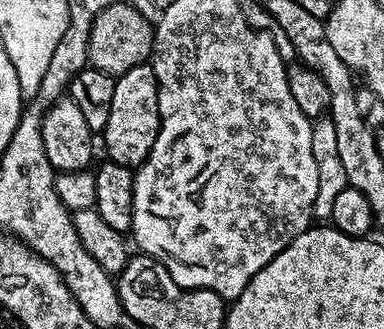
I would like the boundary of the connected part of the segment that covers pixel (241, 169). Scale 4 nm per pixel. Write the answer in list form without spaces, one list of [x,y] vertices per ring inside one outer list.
[[[221,17],[215,21],[177,21],[177,33],[171,31],[169,37],[154,32],[151,64],[157,80],[160,131],[148,153],[148,159],[136,170],[133,179],[131,237],[132,240],[133,237],[137,240],[137,245],[141,248],[138,250],[144,256],[154,257],[159,263],[163,263],[163,267],[167,267],[171,279],[180,289],[210,289],[229,303],[240,295],[243,287],[247,287],[247,283],[251,283],[255,274],[263,271],[263,267],[267,267],[267,263],[275,259],[275,255],[279,255],[295,238],[310,228],[319,187],[319,167],[315,167],[315,155],[306,152],[301,158],[297,158],[303,153],[303,143],[308,142],[313,130],[313,121],[305,117],[291,95],[286,73],[287,65],[281,61],[279,51],[265,33],[255,29],[252,24],[243,25],[243,18],[239,17],[239,21],[221,21]]]

